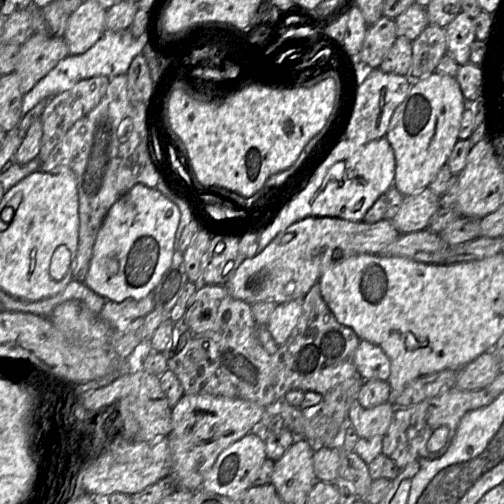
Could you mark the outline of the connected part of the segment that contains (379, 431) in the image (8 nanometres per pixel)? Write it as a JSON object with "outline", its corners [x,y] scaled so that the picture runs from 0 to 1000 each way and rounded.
{"outline":[[[706,792],[692,810],[690,841],[702,849],[714,869],[762,865],[776,839],[782,812],[782,802],[774,798],[724,810]]]}

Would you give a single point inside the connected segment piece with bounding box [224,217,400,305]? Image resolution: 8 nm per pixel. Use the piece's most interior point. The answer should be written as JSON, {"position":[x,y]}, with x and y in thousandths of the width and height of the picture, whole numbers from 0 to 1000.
{"position":[577,524]}

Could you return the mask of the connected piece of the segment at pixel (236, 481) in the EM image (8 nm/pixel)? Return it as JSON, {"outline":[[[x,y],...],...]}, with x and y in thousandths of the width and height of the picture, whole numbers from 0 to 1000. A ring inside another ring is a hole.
{"outline":[[[500,855],[435,901],[421,927],[405,940],[399,968],[450,986],[476,982],[502,962],[528,909],[520,855]]]}

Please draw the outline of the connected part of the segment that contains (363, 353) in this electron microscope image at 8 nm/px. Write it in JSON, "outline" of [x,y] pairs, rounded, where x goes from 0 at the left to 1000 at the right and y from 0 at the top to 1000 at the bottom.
{"outline":[[[716,675],[702,702],[702,722],[716,752],[770,756],[774,714],[754,687]]]}

